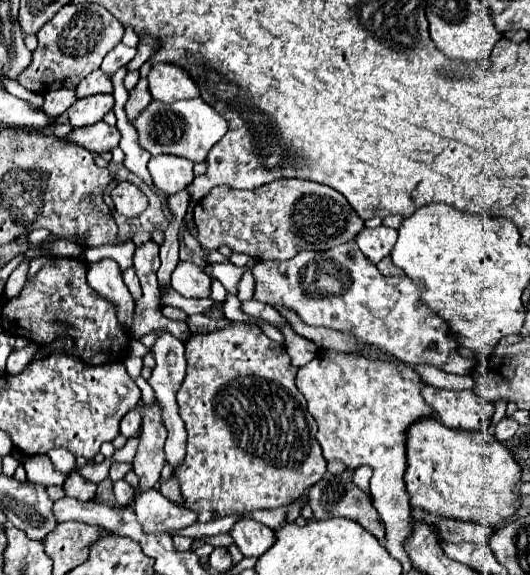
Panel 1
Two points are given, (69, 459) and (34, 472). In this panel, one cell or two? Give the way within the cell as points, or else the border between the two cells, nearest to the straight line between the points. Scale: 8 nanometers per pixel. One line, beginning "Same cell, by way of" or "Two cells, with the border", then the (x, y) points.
Two cells, with the border (47, 453), (48, 457), (52, 460), (54, 467), (59, 472), (70, 473)

